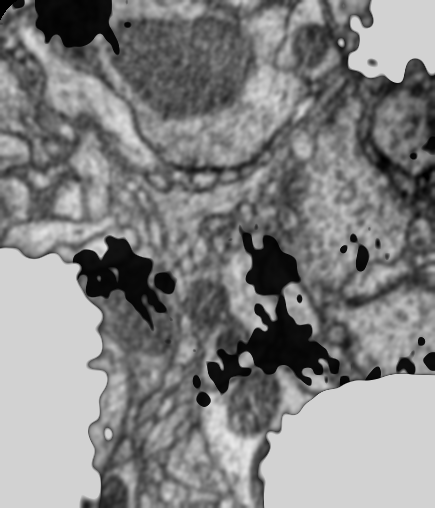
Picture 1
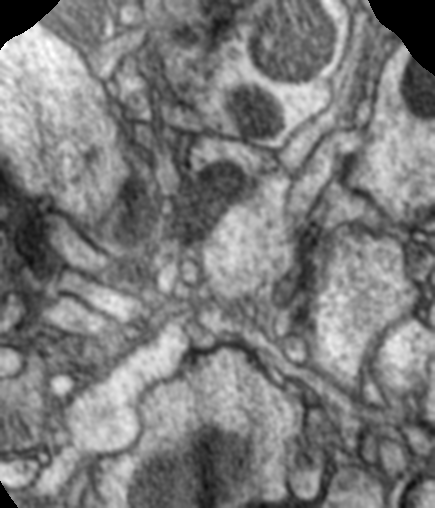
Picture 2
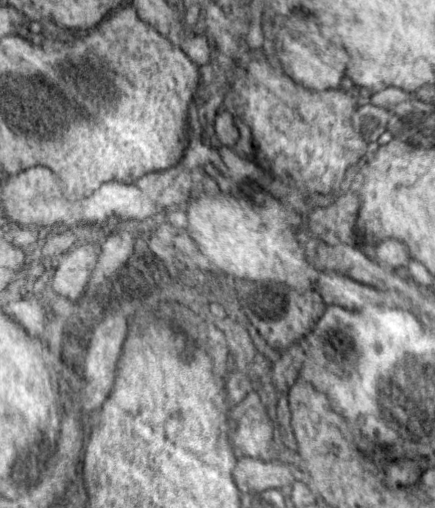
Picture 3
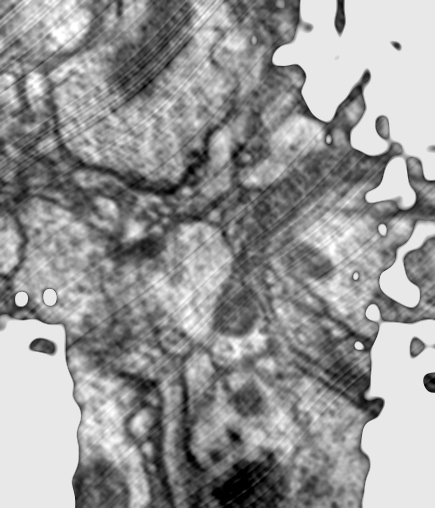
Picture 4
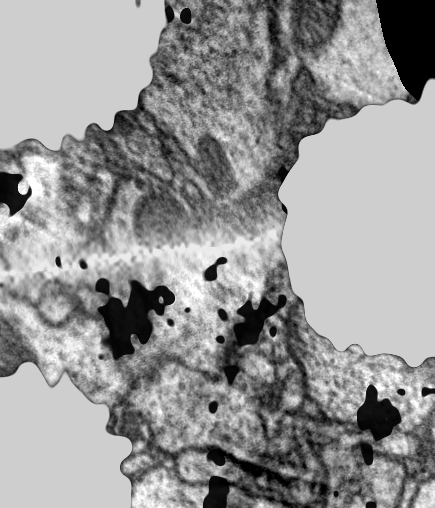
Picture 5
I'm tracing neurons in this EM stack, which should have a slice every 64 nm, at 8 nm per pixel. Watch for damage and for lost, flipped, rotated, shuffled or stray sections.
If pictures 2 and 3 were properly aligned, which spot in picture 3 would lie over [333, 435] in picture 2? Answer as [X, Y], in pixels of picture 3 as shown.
[201, 29]

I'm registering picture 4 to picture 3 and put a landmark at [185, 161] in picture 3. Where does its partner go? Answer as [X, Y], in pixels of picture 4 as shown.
[161, 196]

